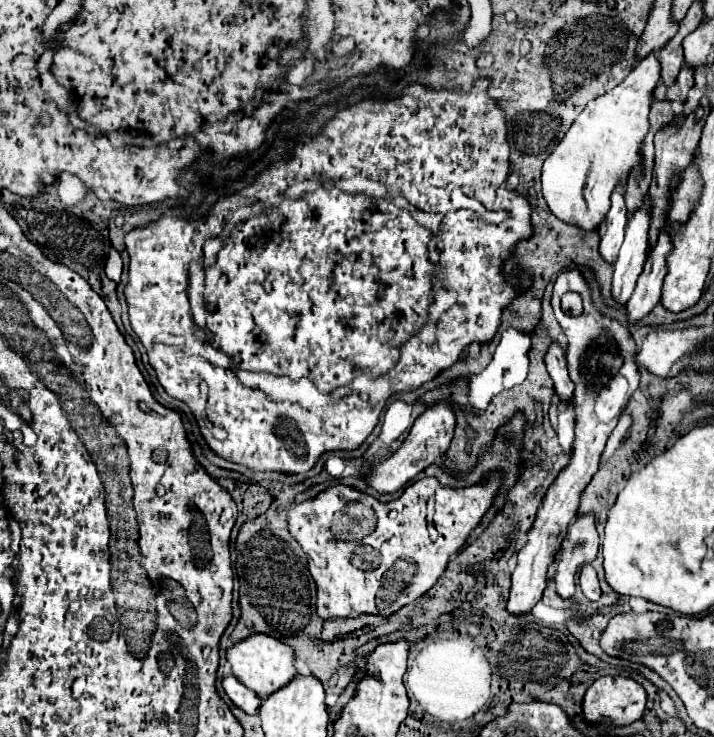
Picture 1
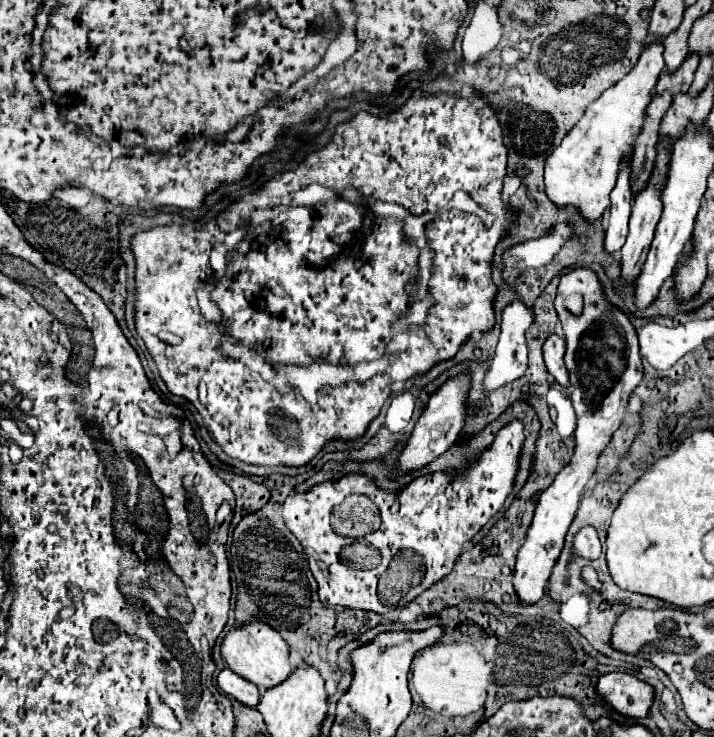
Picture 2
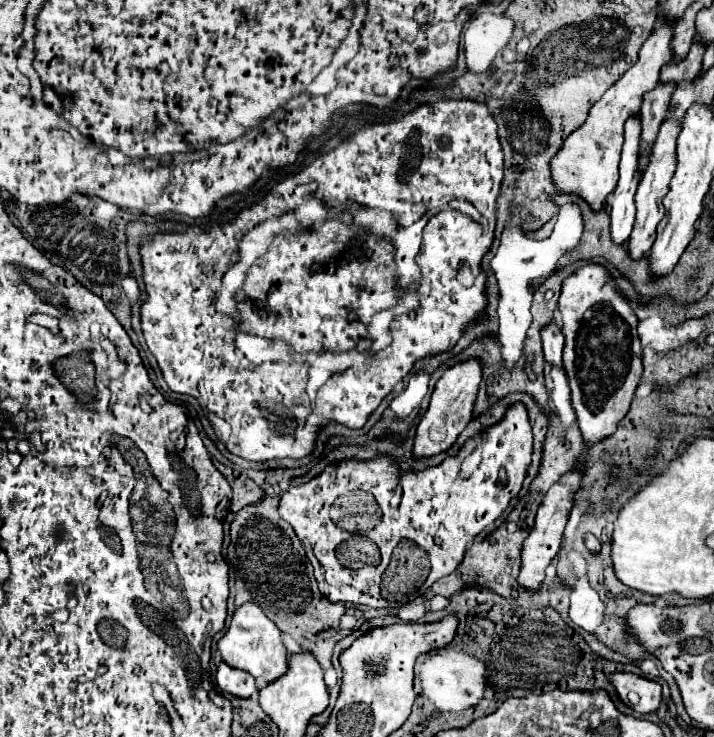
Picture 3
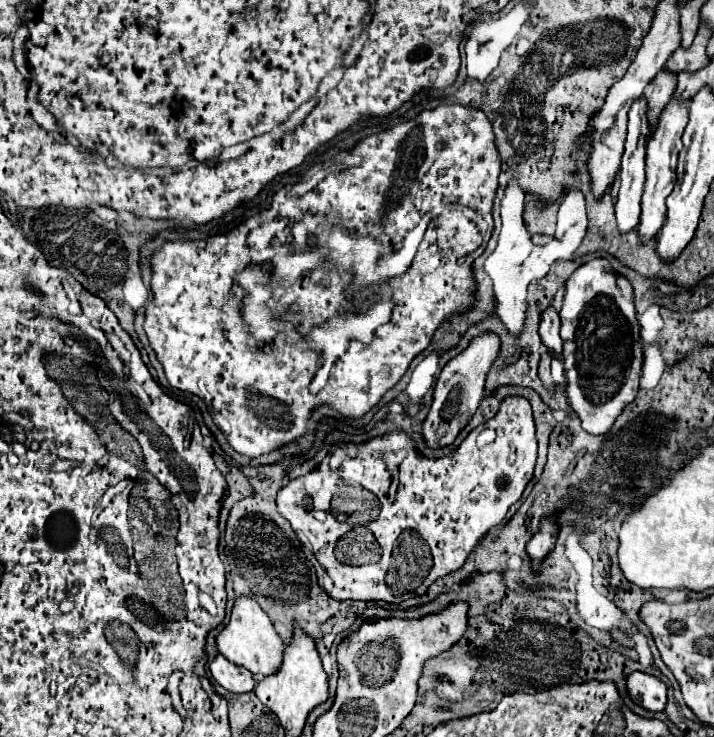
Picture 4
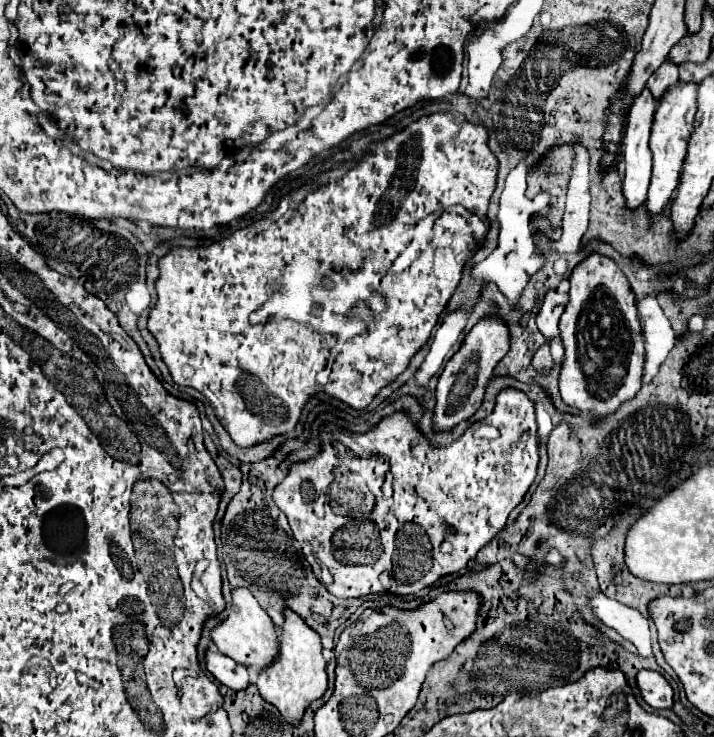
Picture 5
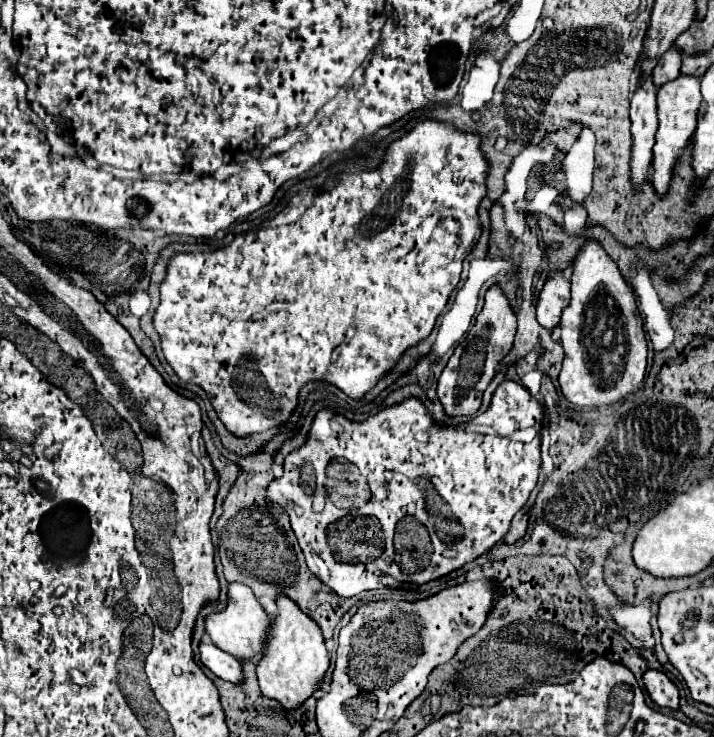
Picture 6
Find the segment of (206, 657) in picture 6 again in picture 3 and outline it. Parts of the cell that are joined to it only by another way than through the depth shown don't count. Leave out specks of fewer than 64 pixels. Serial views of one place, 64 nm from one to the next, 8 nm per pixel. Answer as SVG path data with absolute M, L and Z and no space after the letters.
M226 662L218 664L216 682L218 682L220 690L224 690L232 696L238 696L238 698L252 698L254 692L258 692L256 682L250 674L244 674L242 670L236 670L236 668L228 668Z

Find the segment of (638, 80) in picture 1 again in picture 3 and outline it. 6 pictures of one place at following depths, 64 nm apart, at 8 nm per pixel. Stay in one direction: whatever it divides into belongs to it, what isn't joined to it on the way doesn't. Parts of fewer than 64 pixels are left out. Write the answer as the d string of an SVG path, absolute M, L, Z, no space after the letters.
M656 26L652 36L644 42L638 62L612 86L606 94L590 108L586 122L574 130L556 154L550 160L552 184L558 194L576 194L580 196L592 210L602 210L608 194L616 188L618 182L618 162L620 162L620 146L624 144L624 124L628 118L640 114L642 98L658 84L660 68L670 62L672 50L672 26Z

